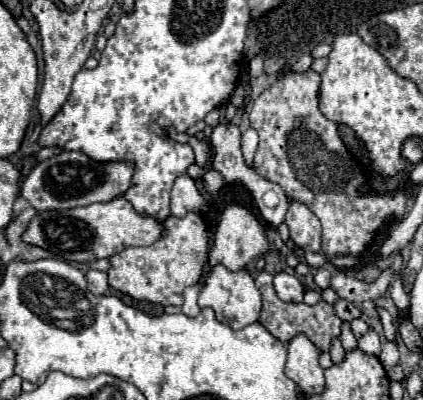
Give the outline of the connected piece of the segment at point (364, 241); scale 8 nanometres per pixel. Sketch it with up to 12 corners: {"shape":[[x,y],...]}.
{"shape":[[287,73],[249,113],[255,171],[307,205],[321,249],[361,255],[407,209],[355,171],[319,111]]}

